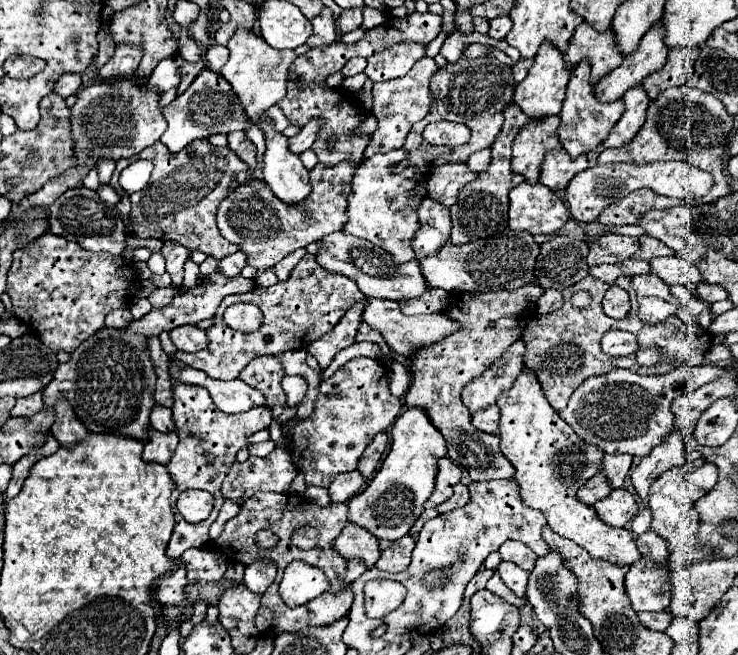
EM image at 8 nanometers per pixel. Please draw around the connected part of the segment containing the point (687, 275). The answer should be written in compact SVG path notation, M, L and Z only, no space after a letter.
M672 255L672 257L656 257L650 261L650 271L658 275L668 285L698 285L702 283L702 275L696 265L688 263L686 259Z

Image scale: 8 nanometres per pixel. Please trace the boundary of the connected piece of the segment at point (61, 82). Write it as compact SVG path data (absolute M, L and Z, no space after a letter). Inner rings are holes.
M62 73L62 77L58 79L58 85L56 85L56 93L60 95L60 97L68 97L68 95L74 95L76 91L78 91L78 87L80 87L80 75L78 73Z

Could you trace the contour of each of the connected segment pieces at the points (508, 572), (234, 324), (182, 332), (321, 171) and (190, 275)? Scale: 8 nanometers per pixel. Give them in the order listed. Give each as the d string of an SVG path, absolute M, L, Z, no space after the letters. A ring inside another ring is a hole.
M502 561L498 567L498 573L504 581L504 585L508 589L512 589L516 595L524 597L526 595L526 583L528 583L528 573L524 569L520 569L518 565L510 563L510 561Z
M236 303L231 305L224 312L224 320L226 324L242 333L246 331L256 331L262 323L262 313L256 305L250 303Z
M180 325L170 331L170 339L176 349L186 353L196 353L206 347L206 331L198 329L196 325Z
M344 161L336 167L316 165L310 171L312 193L302 205L286 205L264 181L252 177L246 185L240 185L234 193L230 193L218 209L216 223L224 239L242 247L248 253L248 265L264 271L274 267L280 259L292 253L298 247L306 247L324 235L340 231L346 223L346 197L350 193L350 183L356 173L356 165Z
M188 259L186 265L184 265L184 289L182 291L188 291L188 289L196 287L201 280L200 277L199 265L194 263L192 259Z

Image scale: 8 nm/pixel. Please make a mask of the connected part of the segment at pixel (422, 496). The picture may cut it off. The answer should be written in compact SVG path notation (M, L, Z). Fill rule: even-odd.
M406 409L392 425L390 435L392 449L388 457L366 489L348 501L348 517L350 523L364 527L374 537L396 541L410 533L414 521L424 511L424 501L432 495L438 471L436 463L446 455L446 441L422 409Z

